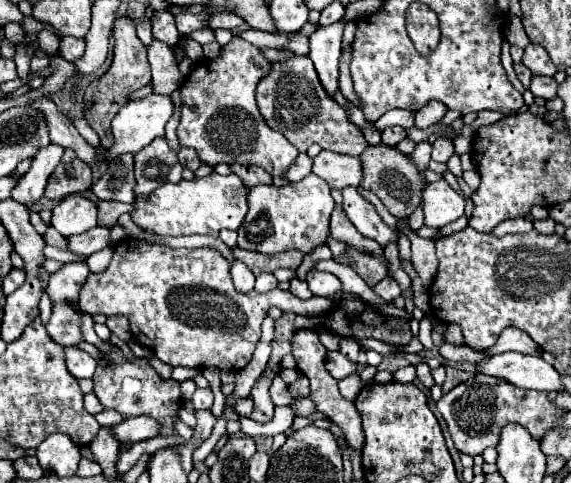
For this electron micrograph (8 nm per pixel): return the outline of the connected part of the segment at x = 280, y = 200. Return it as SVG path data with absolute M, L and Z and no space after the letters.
M308 174L304 180L284 188L260 184L248 194L248 214L238 228L238 248L262 254L280 254L288 250L308 254L326 242L332 210L334 200L330 188L316 174Z

